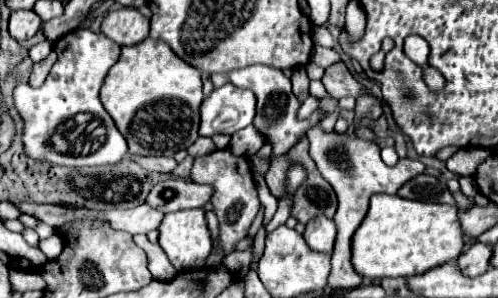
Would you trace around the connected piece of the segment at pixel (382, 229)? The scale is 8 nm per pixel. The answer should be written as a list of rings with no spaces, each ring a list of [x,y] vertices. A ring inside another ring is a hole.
[[[371,196],[369,212],[353,234],[353,268],[363,278],[417,276],[439,264],[455,260],[463,248],[457,208],[447,204],[413,202],[401,196]]]

